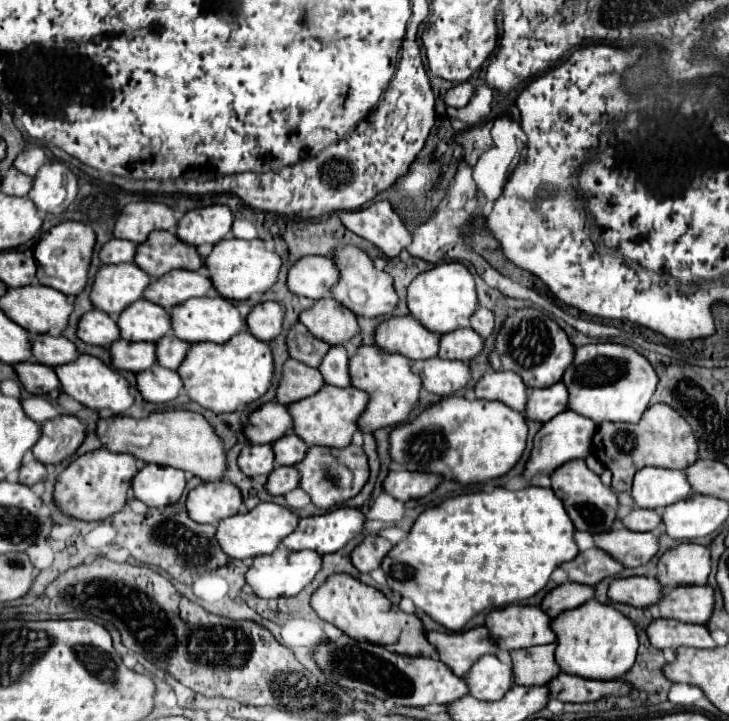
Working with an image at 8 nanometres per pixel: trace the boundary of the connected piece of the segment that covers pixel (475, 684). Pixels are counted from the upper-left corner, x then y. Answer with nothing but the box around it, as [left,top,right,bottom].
[464,656,514,702]

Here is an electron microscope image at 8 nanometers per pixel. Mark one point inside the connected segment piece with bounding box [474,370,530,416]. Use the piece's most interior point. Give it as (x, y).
(509, 388)

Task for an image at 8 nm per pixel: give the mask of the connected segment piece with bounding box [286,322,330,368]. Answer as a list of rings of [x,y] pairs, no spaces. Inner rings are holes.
[[[300,322],[290,330],[286,344],[288,344],[288,352],[290,352],[292,358],[296,358],[304,364],[310,364],[312,368],[318,368],[322,358],[330,350],[330,344],[314,338],[310,334],[310,330]]]

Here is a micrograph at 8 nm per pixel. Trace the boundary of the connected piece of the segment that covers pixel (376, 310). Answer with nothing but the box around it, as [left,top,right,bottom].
[332,246,398,318]

